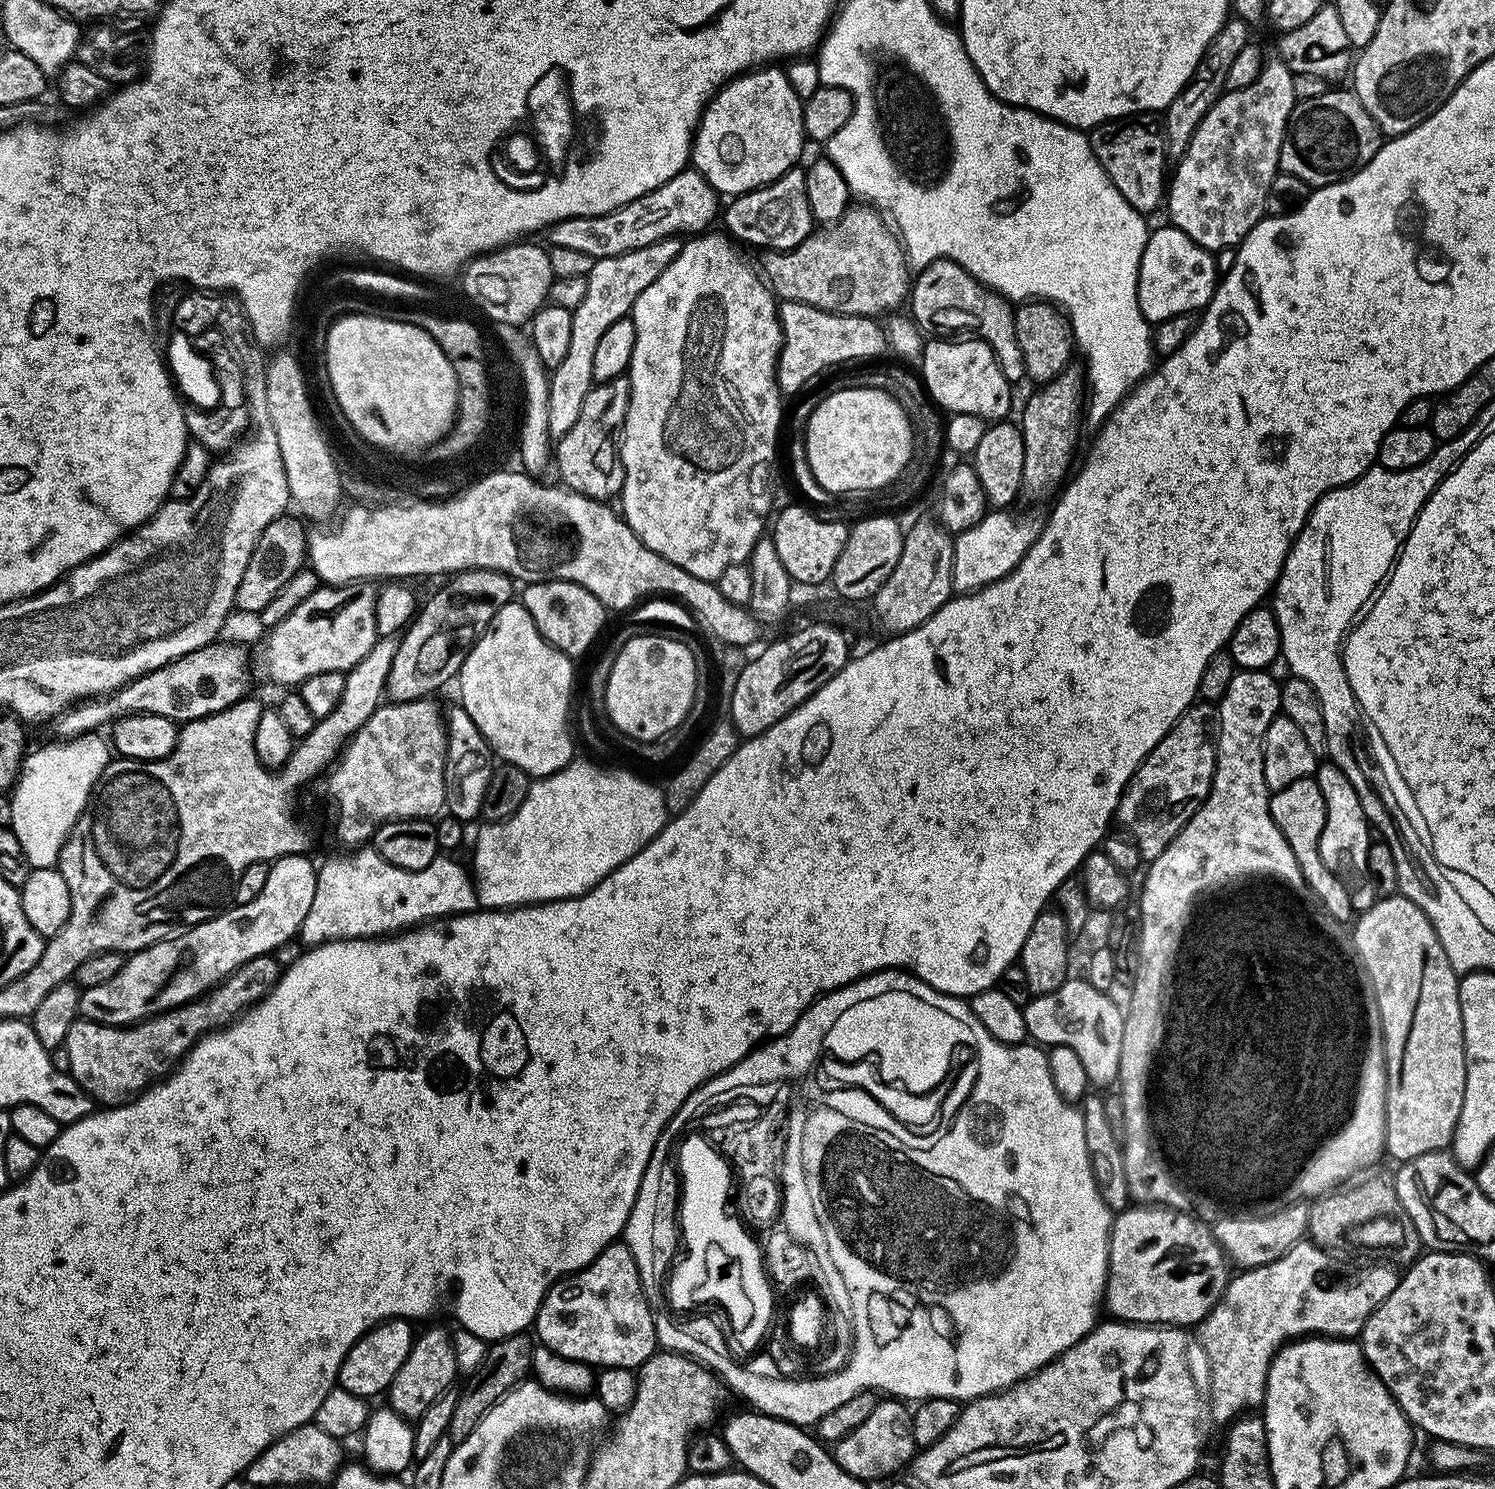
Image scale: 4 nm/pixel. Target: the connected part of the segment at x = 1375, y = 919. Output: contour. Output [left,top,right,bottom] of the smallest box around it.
[1354,894,1468,1164]

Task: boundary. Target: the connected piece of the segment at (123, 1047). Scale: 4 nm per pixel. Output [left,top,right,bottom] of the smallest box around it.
[62,955,282,1109]

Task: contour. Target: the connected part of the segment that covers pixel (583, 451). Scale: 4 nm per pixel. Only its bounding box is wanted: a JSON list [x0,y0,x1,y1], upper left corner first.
[554,378,632,502]

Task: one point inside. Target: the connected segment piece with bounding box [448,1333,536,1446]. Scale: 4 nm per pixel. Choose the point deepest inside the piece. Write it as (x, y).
(508, 1362)

